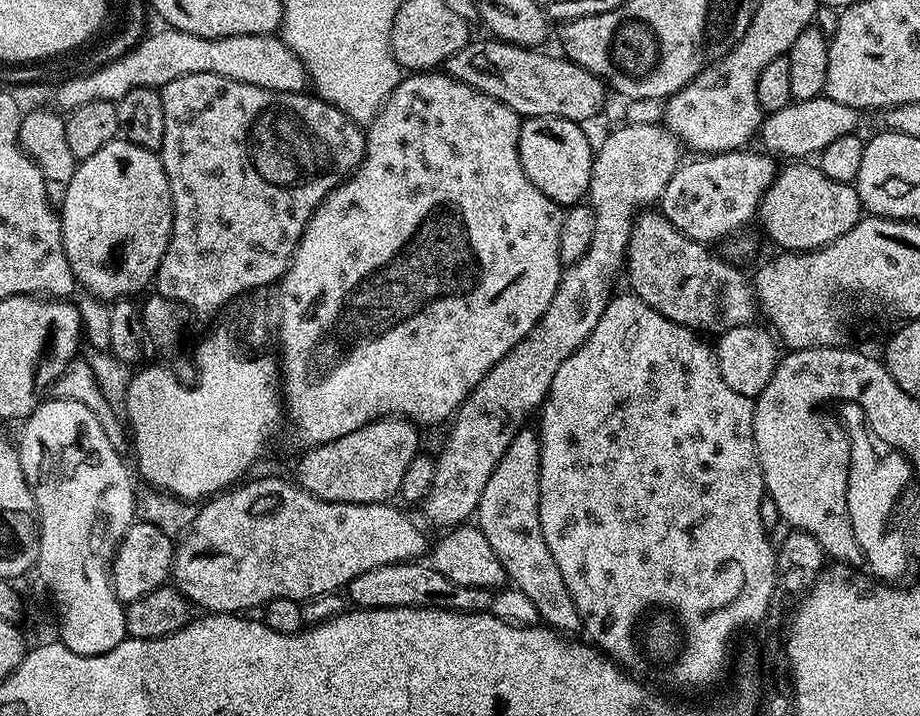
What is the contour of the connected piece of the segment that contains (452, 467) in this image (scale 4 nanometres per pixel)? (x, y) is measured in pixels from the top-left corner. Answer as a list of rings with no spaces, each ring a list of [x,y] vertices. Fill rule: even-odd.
[[[629,124],[624,128],[616,128],[605,138],[594,152],[592,161],[592,177],[588,187],[587,199],[596,211],[594,238],[586,250],[586,254],[576,264],[567,265],[560,273],[556,296],[550,302],[546,314],[532,329],[531,334],[522,342],[518,342],[500,361],[482,378],[480,385],[472,391],[463,404],[456,409],[451,421],[452,429],[448,432],[448,441],[444,444],[440,456],[435,457],[436,469],[434,482],[427,496],[422,501],[424,516],[440,530],[448,530],[460,526],[464,520],[475,513],[478,502],[482,498],[482,490],[486,490],[486,482],[490,482],[490,474],[498,466],[498,462],[506,454],[510,442],[517,432],[525,427],[528,419],[543,405],[548,396],[550,382],[554,382],[554,374],[558,374],[558,366],[578,350],[586,342],[586,338],[598,326],[598,318],[606,310],[608,301],[614,295],[612,279],[621,275],[628,255],[628,243],[632,237],[632,226],[638,210],[647,209],[659,201],[666,190],[670,178],[682,163],[681,141],[677,140],[667,128],[660,124]]]

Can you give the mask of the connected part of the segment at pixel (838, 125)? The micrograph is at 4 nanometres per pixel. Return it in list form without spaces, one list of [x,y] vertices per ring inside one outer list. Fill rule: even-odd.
[[[815,96],[809,100],[797,100],[787,104],[782,110],[767,113],[763,117],[758,133],[758,140],[761,140],[763,151],[771,154],[773,157],[792,156],[788,158],[812,158],[823,152],[830,142],[843,136],[851,136],[857,131],[856,127],[860,124],[861,113],[850,106],[842,106],[842,102],[834,102],[829,96]]]

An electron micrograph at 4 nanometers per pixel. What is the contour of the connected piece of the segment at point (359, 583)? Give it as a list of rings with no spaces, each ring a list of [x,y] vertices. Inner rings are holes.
[[[424,562],[387,564],[366,570],[346,586],[346,596],[358,608],[449,608],[452,612],[487,612],[493,606],[493,589],[458,586]]]

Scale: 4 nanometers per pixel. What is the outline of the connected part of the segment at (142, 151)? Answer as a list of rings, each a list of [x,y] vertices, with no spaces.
[[[127,138],[111,140],[98,154],[79,161],[74,178],[59,205],[64,249],[81,289],[89,288],[100,300],[132,298],[151,285],[172,237],[172,191],[159,155]]]

